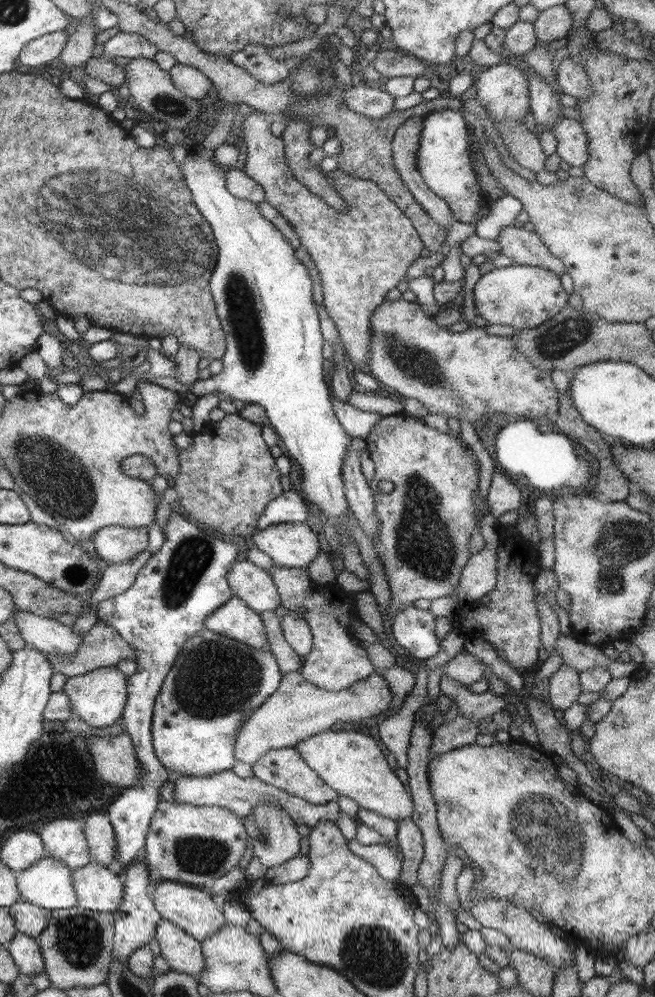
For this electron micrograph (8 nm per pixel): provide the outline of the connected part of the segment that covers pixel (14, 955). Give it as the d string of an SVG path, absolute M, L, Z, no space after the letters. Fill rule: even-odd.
M17 932L6 945L8 954L13 959L18 973L29 978L44 973L43 959L35 939Z

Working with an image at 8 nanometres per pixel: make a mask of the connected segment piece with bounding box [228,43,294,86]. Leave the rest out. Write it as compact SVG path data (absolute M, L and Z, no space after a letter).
M255 43L246 44L241 50L232 52L228 59L265 86L286 80L294 68L293 59L289 58L287 62L273 60L269 49Z

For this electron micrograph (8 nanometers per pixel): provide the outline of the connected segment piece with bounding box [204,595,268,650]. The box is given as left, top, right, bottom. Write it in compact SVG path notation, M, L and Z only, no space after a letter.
M235 595L205 619L204 628L255 650L268 649L266 630L260 615L247 608Z

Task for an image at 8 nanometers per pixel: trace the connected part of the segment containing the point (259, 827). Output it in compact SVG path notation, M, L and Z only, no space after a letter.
M261 801L257 803L251 810L241 818L242 825L246 835L249 836L252 846L253 856L263 866L274 867L283 864L285 860L293 858L299 852L299 841L302 837L295 829L294 820L281 807L276 804Z

